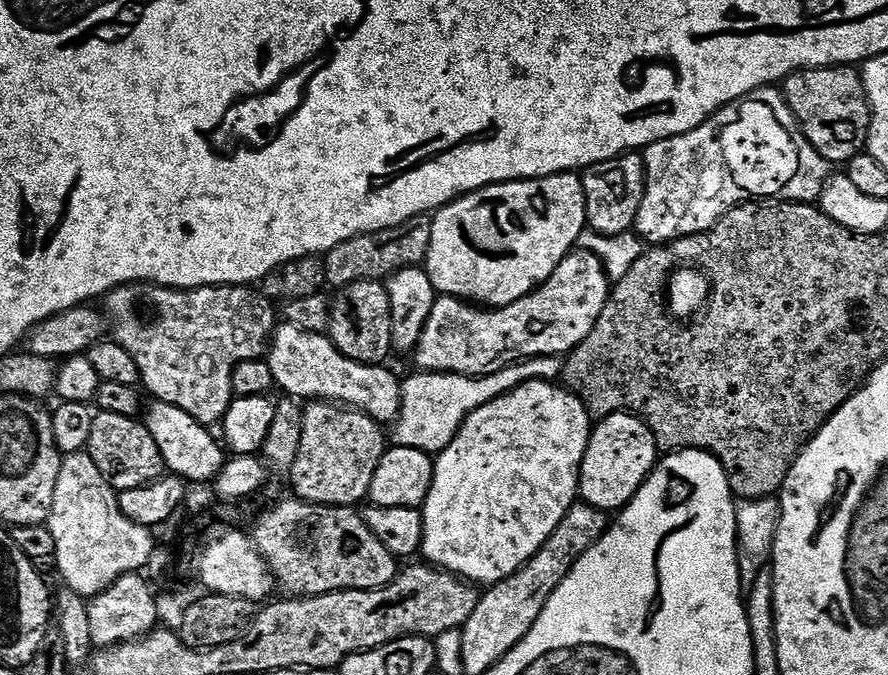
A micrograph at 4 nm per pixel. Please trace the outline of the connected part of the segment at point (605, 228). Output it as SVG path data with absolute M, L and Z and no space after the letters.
M625 153L621 157L596 163L580 174L583 194L587 199L587 227L604 237L614 237L629 232L635 225L637 212L645 193L644 155Z

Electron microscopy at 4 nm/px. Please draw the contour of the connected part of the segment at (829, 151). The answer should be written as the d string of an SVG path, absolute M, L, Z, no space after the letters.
M855 67L804 68L801 72L793 72L782 81L782 95L810 146L814 146L814 150L818 150L818 154L822 154L822 158L826 158L829 165L847 165L849 160L867 149L872 111L868 105L864 83Z

